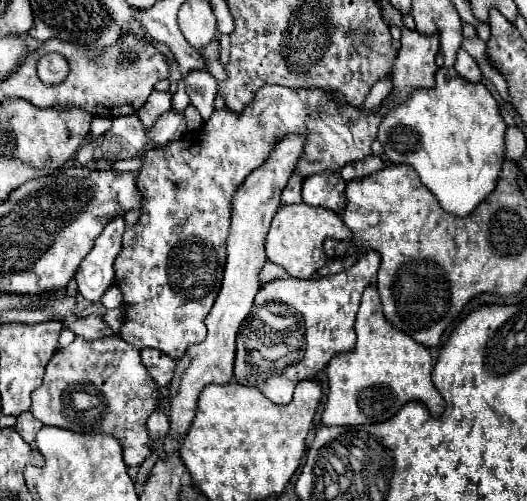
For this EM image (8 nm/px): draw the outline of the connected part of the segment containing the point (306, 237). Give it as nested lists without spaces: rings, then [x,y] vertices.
[[[304,202],[290,204],[290,206],[286,204],[278,208],[272,220],[272,226],[266,238],[266,256],[270,262],[282,266],[288,272],[288,276],[308,280],[326,264],[326,252],[322,248],[324,240],[326,238],[344,240],[350,236],[352,236],[350,230],[344,226],[344,222],[336,212],[330,212],[328,208],[322,208],[322,206],[310,206]]]

